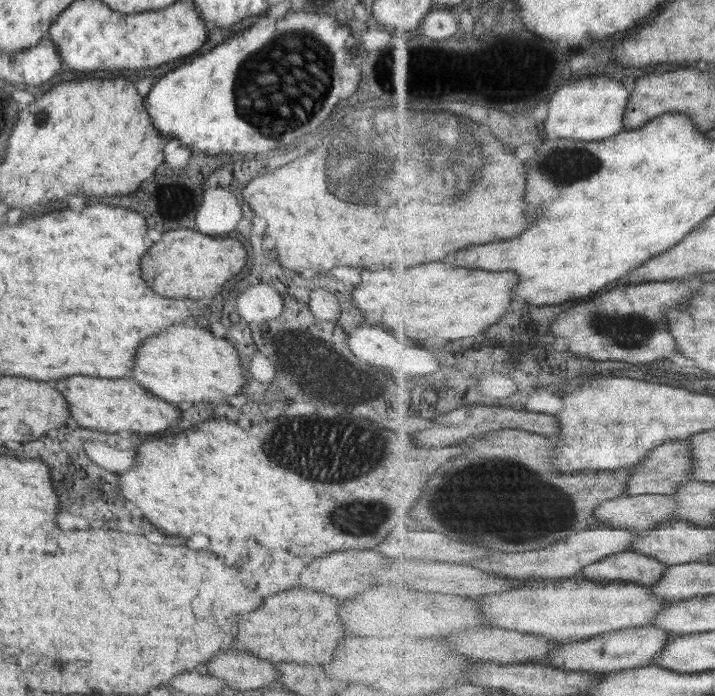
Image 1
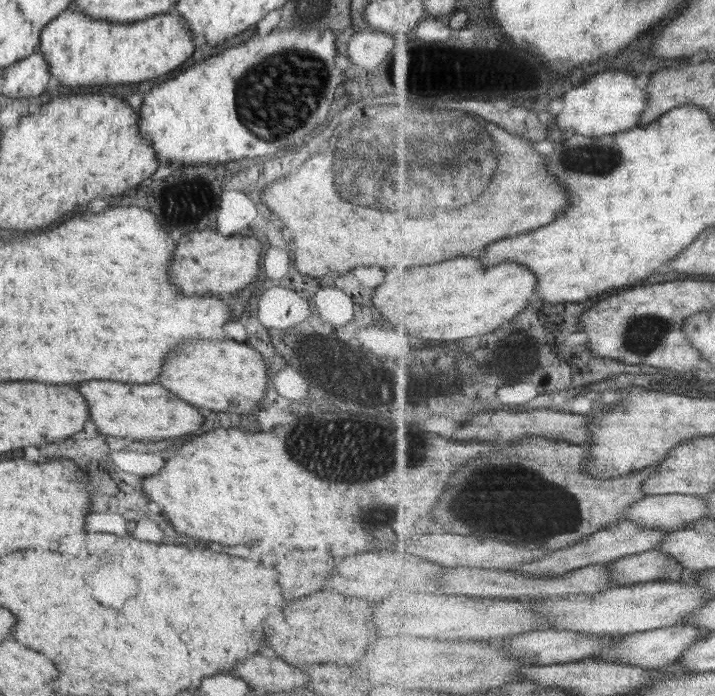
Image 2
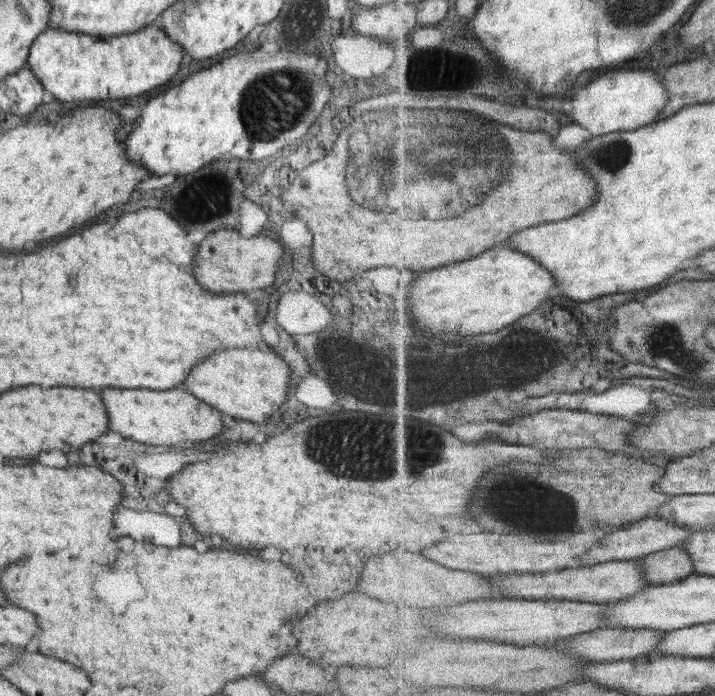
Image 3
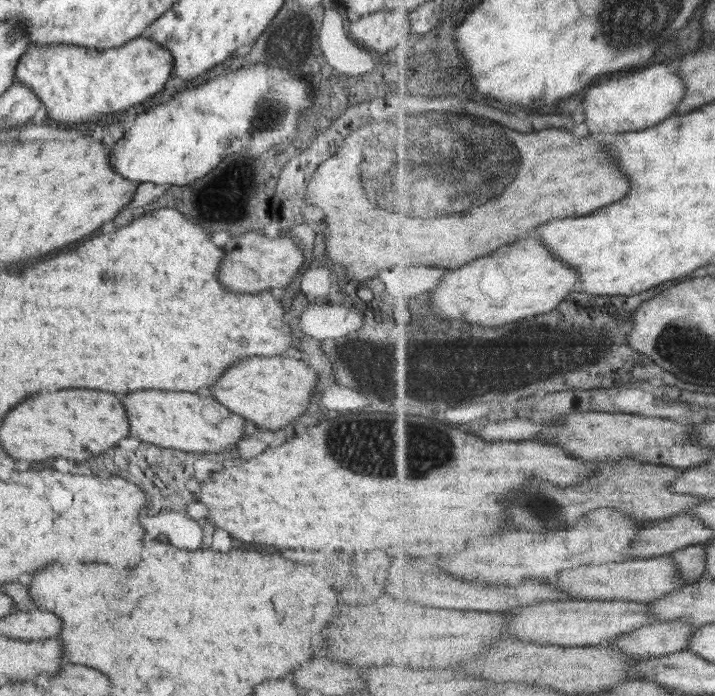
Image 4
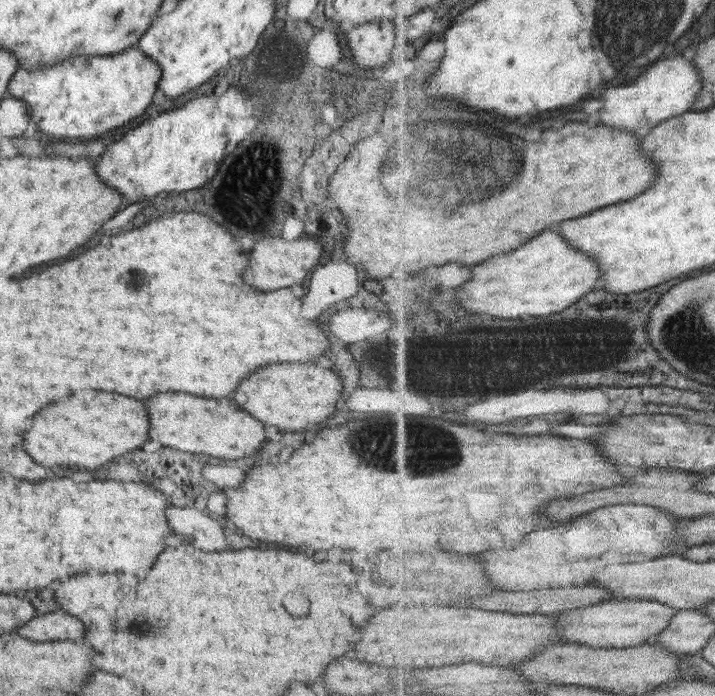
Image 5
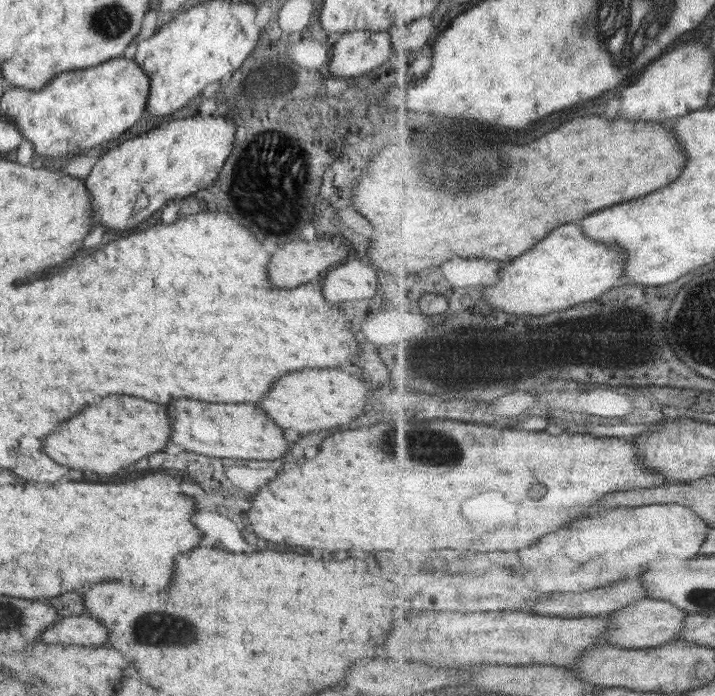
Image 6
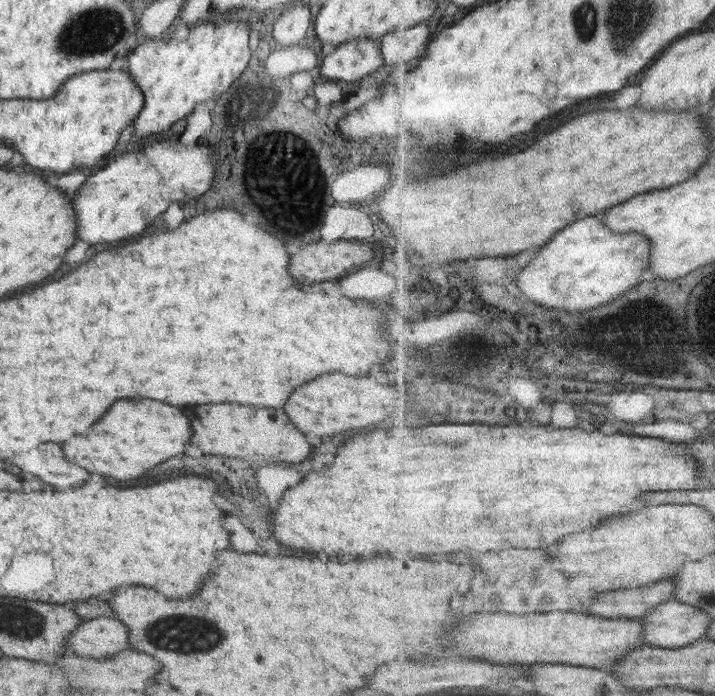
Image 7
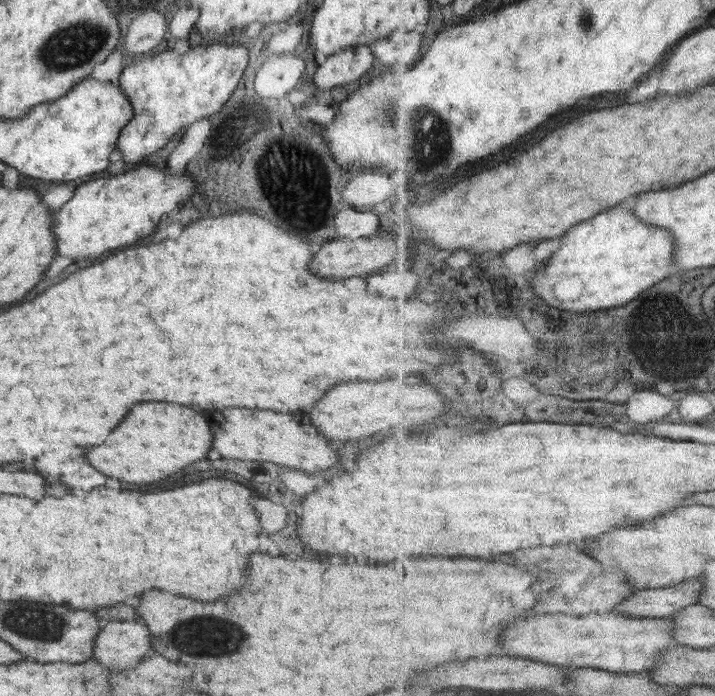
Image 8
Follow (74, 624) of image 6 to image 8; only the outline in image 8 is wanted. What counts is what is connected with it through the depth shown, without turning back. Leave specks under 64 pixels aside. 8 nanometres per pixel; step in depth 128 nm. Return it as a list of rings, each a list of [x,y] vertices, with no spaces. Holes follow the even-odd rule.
[[[110,621],[104,627],[100,627],[98,635],[94,637],[93,661],[108,669],[122,670],[132,668],[140,659],[155,653],[152,648],[152,636],[150,630],[138,621]]]

